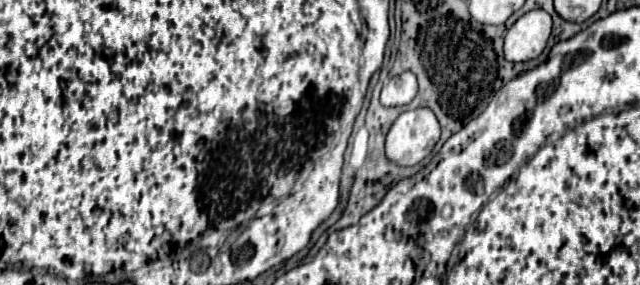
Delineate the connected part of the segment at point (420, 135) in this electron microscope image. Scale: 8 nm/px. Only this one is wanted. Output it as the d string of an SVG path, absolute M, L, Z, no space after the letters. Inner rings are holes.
M429 108L403 112L385 140L385 156L397 166L415 166L439 140L439 122Z

